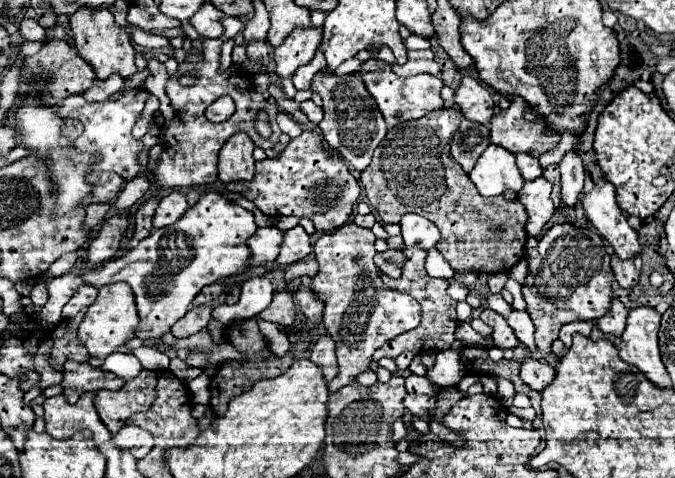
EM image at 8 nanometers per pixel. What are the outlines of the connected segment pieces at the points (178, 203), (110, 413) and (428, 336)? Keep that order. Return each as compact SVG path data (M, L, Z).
M171 191L167 197L163 197L159 201L159 207L155 211L155 217L153 217L153 227L167 227L167 225L173 225L187 209L187 199L185 199L185 193L183 191Z
M141 369L141 373L135 379L127 381L121 389L95 393L93 403L97 407L97 413L113 435L125 425L131 415L149 409L155 399L155 383L157 373Z
M405 249L407 255L407 263L402 269L402 275L399 279L393 279L385 274L381 274L381 279L391 289L401 293L407 293L417 299L417 303L421 305L421 323L419 327L387 341L387 345L379 347L375 351L375 361L379 361L381 357L399 357L403 351L411 351L411 353L423 353L423 351L441 351L441 349L449 349L455 341L455 327L457 327L457 315L455 315L455 305L457 301L451 299L447 295L447 287L449 281L447 279L433 279L429 277L425 271L425 251L423 249Z

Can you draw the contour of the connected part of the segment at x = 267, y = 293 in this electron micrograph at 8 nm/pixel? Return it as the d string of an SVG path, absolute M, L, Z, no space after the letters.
M253 277L243 283L241 297L235 305L219 305L213 309L213 317L223 325L231 325L239 319L249 319L259 315L269 307L273 299L273 285L267 277Z

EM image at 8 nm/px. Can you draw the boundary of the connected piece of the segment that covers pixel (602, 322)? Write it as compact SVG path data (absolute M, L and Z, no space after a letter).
M613 299L611 301L611 307L609 307L609 311L601 317L601 319L597 319L597 327L605 333L605 335L621 335L623 333L623 329L625 329L625 319L627 319L627 309L625 309L625 305L619 301L619 299Z

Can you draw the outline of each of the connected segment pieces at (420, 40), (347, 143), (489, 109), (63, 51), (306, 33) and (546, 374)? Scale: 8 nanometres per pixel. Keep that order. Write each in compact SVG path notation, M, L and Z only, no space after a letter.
M411 35L409 39L405 39L405 47L407 47L407 50L425 50L431 47L431 43L429 43L429 39L425 39L425 37Z
M329 69L327 73L329 75L323 75L319 71L311 83L311 89L317 91L323 99L325 117L319 123L319 127L323 131L325 141L331 145L331 149L335 149L339 157L345 163L349 163L353 169L363 171L371 163L373 151L385 139L385 133L387 133L385 121L379 109L375 109L375 103L371 101L371 97L367 97L367 89L363 89L363 81L359 77L353 77L353 75L333 77L333 71Z
M465 75L461 79L459 89L455 91L455 103L461 109L461 113L477 123L489 123L493 117L493 99L487 87L483 87L481 81Z
M53 39L45 43L39 53L35 53L33 57L27 57L23 63L23 69L25 71L21 75L21 81L23 77L31 77L31 73L51 73L51 89L47 89L47 93L43 95L43 101L47 101L47 105L59 105L59 101L67 97L67 93L83 93L95 83L95 73L91 73L89 63L79 57L75 47L67 45L61 39Z
M305 27L305 29L293 29L285 41L275 47L273 59L277 65L279 77L291 77L297 67L307 65L323 37L323 27Z
M527 357L521 363L521 379L537 391L543 391L543 387L547 387L547 383L551 383L555 377L555 369L549 363L541 363L535 357Z

